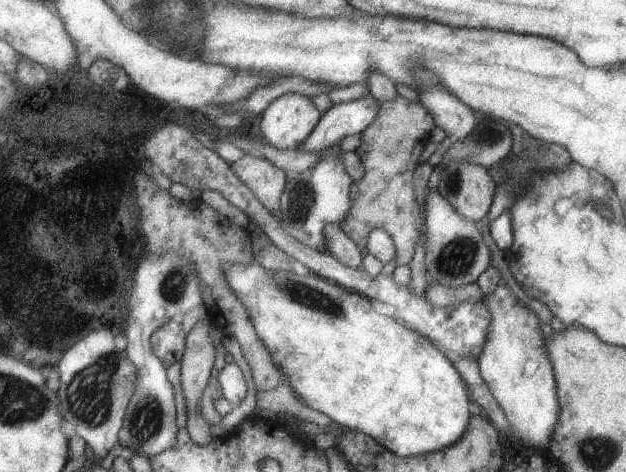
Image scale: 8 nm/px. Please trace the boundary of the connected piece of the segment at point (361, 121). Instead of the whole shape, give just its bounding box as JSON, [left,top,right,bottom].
[303,92,383,153]

